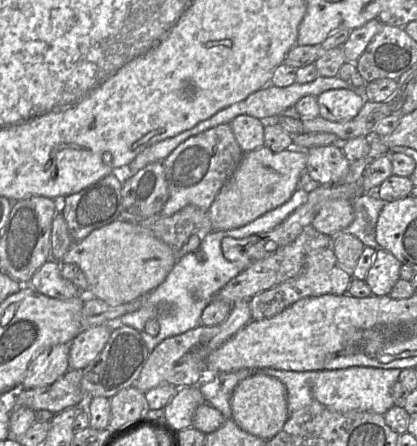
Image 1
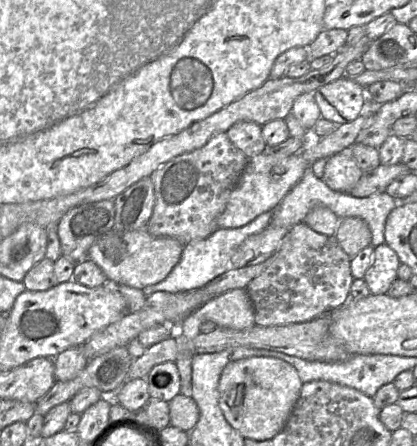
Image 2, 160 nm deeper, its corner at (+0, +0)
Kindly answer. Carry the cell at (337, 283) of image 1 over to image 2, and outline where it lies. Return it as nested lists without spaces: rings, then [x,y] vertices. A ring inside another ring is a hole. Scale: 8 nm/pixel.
[[[304,221],[294,225],[262,272],[245,288],[254,307],[255,325],[281,326],[328,315],[349,301],[353,282],[351,258],[335,236],[312,230]]]

